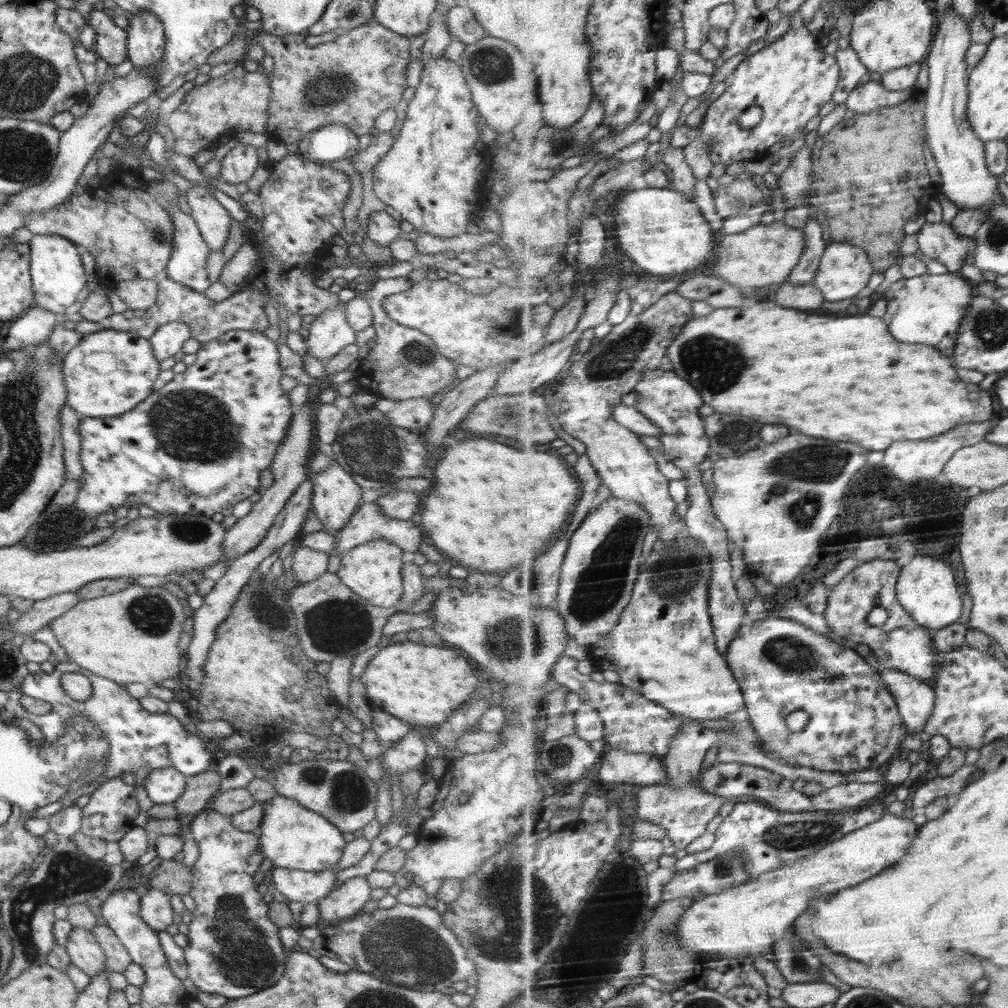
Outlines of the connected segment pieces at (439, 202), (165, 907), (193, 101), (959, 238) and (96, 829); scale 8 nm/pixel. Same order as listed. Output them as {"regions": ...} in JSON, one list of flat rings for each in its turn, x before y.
{"regions":[[[438,57,422,65,420,83,414,97,408,100,407,115,400,132,374,169,372,188,379,201,392,207,400,219,410,222,414,229,423,233,450,238,466,232,468,224,474,223,472,218,494,207,500,191,487,186,484,174,489,178,506,178,508,172,508,169,496,166,495,154,485,139,486,132,478,116,460,64]],[[149,887,148,892,141,898,140,918,148,924,157,934,166,931,168,926,174,924,174,912,168,895,153,887]],[[240,64,228,74,202,82,193,87,183,102,171,113,166,115,162,129,175,141,170,146,173,152,185,154,202,160,202,154,212,142,230,132,230,130,244,130,264,134,267,127,268,107,272,89,266,74,261,69,247,72]],[[950,221,926,222,916,237,921,251,930,259,940,260,950,273,960,273,968,254,975,256,977,251,976,238,959,235]],[[122,776,111,778,92,792,88,804,82,809,82,834,105,841,118,842,131,828,136,827,136,815,140,811,134,785,124,783]]]}

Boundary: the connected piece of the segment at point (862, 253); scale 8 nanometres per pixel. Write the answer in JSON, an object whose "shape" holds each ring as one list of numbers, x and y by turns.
{"shape":[[831,241,823,256,815,285,822,289,822,292,826,295,826,300,840,302,840,300,851,299,854,301,855,296,858,296,864,288,868,288,875,272,873,260,864,247,850,244,848,241]]}

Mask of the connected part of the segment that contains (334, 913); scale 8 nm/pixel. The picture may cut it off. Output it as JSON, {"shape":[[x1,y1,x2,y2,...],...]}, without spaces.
{"shape":[[364,876,344,882,317,903,320,909,320,924,337,924,349,919,371,900,371,891,368,879]]}

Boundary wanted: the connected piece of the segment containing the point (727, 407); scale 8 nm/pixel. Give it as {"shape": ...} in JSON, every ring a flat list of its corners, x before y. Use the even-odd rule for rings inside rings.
{"shape":[[760,302,760,304,749,304,749,306,738,308,719,308,709,315,696,315,694,319,687,322,687,326,676,337,676,340,668,347,668,353,675,364,675,371,700,392,703,393,704,401,716,412,726,414,744,414,752,416,756,420,764,420,764,424,788,424,794,428,800,428,800,432,810,436,824,436,832,440,850,440,858,442,864,448,872,450,883,450,890,448,898,440,916,440,916,438,936,438,946,432,956,430,962,424,982,424,994,418,999,401,994,390,986,391,980,384,964,382,958,376,958,366,954,366,954,360,948,358,941,350,936,350,926,344,904,344,892,336,889,324,883,317,871,316,867,311,864,314,850,314,844,316,820,316,820,314,808,314,796,308,784,308,776,302]]}

